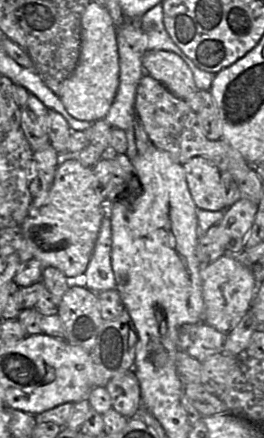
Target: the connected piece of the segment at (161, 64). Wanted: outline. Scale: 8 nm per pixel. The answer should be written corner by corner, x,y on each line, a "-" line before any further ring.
153,50
144,54
144,72
159,81
169,92
185,100
197,91
187,64
175,53

